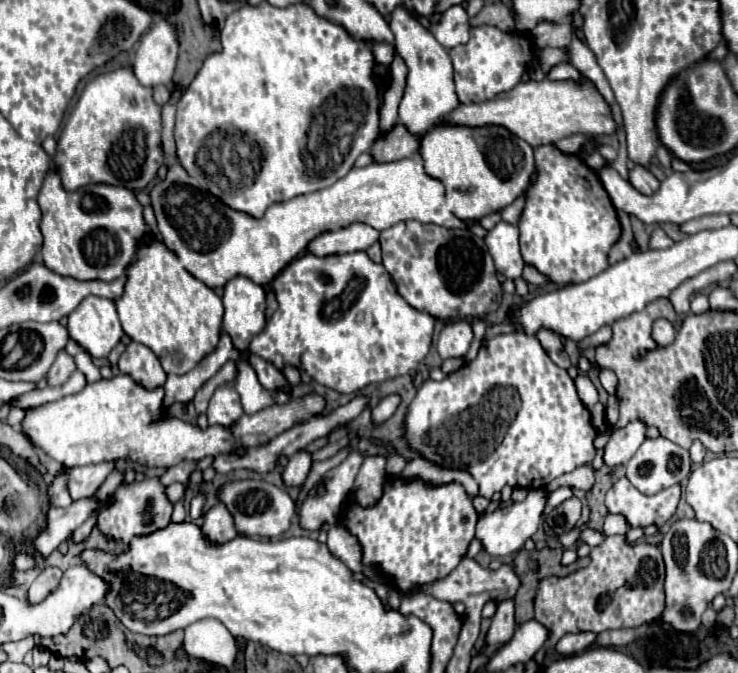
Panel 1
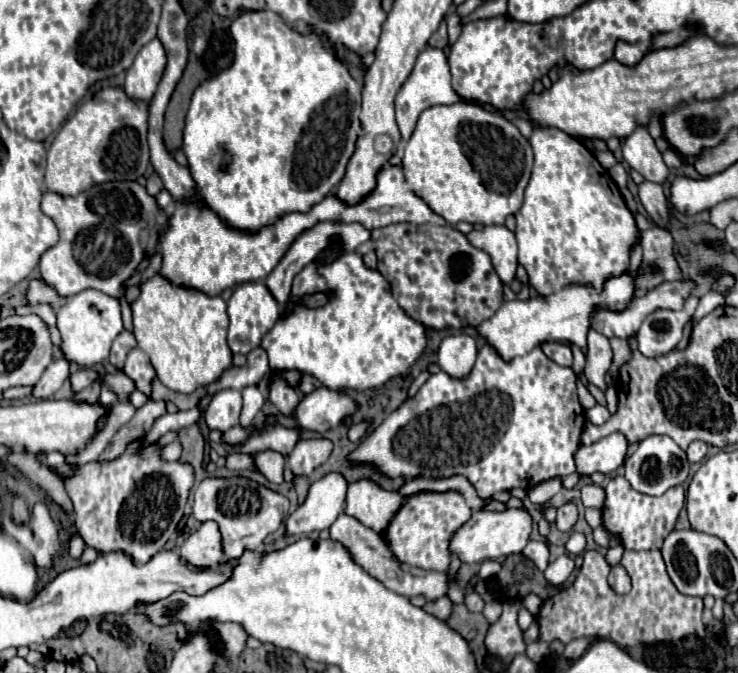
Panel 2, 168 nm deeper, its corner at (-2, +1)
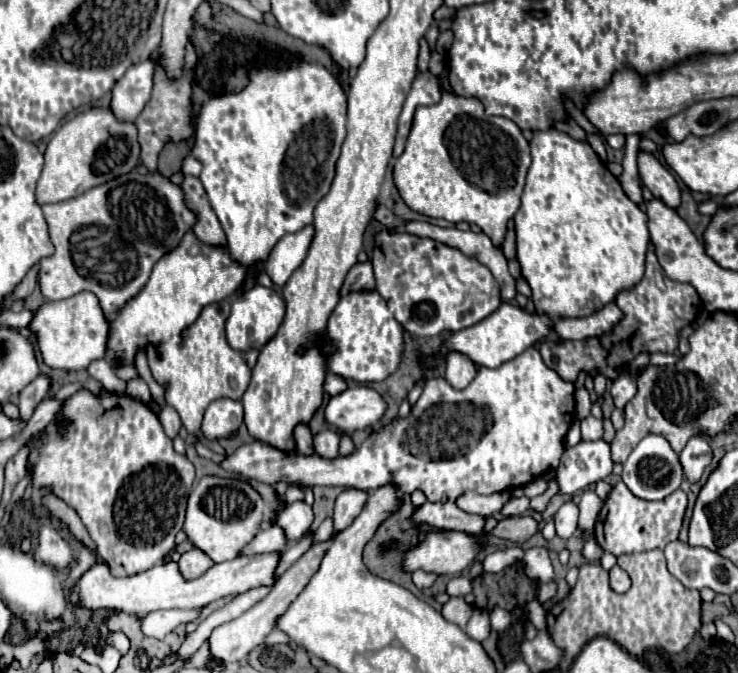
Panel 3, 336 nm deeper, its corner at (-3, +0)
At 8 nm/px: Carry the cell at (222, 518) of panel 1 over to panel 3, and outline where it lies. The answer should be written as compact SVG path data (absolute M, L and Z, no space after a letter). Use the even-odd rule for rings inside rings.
M195 546L187 552L181 554L179 558L179 570L181 574L187 578L187 580L193 580L197 576L201 576L205 570L209 570L215 562L203 552L203 550L197 550Z

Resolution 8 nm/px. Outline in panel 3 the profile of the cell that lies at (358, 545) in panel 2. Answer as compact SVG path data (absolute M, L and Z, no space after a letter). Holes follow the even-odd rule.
M349 488L349 490L345 490L345 492L341 492L337 496L335 514L333 514L333 522L335 522L335 530L337 532L341 532L347 526L351 526L351 522L363 510L365 500L367 500L367 492L355 490L355 488Z

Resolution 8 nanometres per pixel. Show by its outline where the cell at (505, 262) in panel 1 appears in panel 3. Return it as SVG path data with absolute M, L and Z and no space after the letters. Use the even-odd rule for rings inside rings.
M383 204L377 208L375 218L377 218L379 222L387 224L387 226L395 224L395 228L401 230L401 232L411 232L411 234L421 236L421 238L433 238L433 240L443 242L443 244L447 244L447 246L459 248L459 250L461 250L463 254L467 254L467 256L477 258L481 264L485 264L485 266L493 272L493 276L495 276L497 282L501 284L501 296L503 296L503 300L513 300L513 298L515 298L515 280L513 280L513 276L509 274L507 258L505 258L505 254L503 254L503 248L497 246L497 244L493 244L493 240L491 240L485 232L479 232L479 234L475 234L475 232L471 232L471 230L469 230L469 232L463 232L463 230L457 230L457 228L441 228L441 226L427 224L427 222L407 222L407 224L403 224L403 222L399 222L399 220L395 218L393 210L387 208L387 206L383 206Z

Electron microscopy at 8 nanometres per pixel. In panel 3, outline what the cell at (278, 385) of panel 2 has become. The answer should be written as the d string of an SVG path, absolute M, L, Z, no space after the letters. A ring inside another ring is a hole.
M299 422L293 430L293 440L295 440L295 448L301 454L313 454L313 436L307 428L307 424Z

